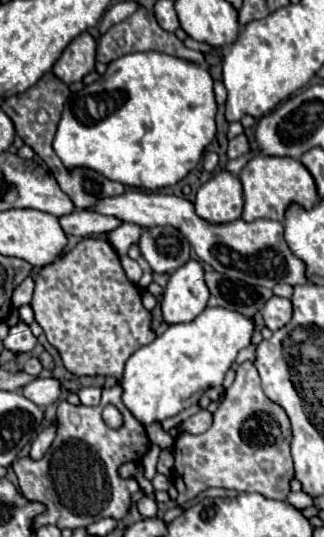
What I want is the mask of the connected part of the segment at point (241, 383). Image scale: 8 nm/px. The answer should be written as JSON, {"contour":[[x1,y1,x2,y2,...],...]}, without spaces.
{"contour":[[245,361,237,369,237,377,233,385,225,391,223,399,219,401,219,409,213,413,213,425,201,433,201,435,189,435,181,433,173,445,173,457,175,457,175,475,173,483,179,489,177,503,185,503,195,499,199,493,203,493,209,487,223,487,233,491,257,491,269,499,281,499,285,501,291,491,291,479,295,477,293,471,293,459,291,459,291,421,283,407,273,403,265,397,261,391,259,373,253,361]]}

